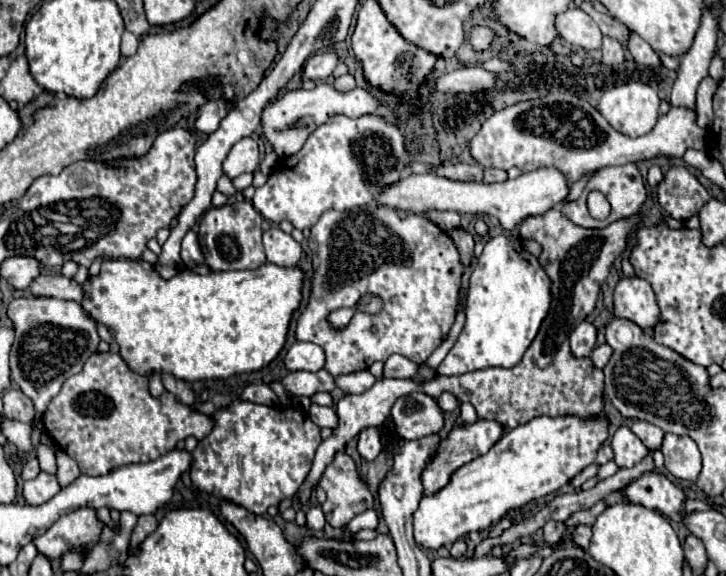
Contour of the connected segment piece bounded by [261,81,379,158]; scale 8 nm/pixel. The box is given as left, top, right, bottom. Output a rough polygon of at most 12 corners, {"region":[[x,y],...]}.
{"region":[[367,88],[285,92],[263,110],[261,126],[277,156],[299,152],[331,116],[373,114]]}

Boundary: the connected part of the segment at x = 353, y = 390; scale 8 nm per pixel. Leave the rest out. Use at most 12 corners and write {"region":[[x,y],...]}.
{"region":[[369,370],[337,376],[335,384],[349,394],[361,394],[375,384]]}

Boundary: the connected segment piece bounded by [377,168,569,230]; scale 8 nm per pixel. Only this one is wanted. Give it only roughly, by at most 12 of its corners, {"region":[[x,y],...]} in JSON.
{"region":[[557,168],[497,184],[411,174],[379,206],[495,216],[513,230],[569,194]]}

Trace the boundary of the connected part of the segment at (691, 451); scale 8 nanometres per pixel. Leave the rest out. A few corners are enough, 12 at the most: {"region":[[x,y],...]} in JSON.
{"region":[[667,434],[665,468],[695,482],[701,454],[689,436]]}

